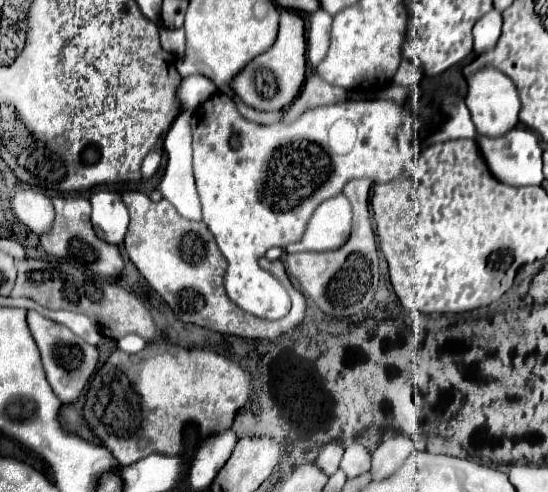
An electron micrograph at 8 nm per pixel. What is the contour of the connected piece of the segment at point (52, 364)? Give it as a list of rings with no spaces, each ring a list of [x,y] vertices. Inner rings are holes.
[[[29,311],[27,313],[27,323],[31,329],[31,335],[41,351],[41,359],[43,359],[43,367],[47,373],[47,381],[53,389],[53,393],[59,397],[59,401],[63,405],[69,405],[73,401],[79,399],[81,391],[85,389],[89,377],[93,375],[97,361],[99,361],[99,353],[93,345],[85,343],[81,337],[73,335],[73,331],[61,327],[59,323],[53,323],[49,319],[45,319],[43,315],[39,315],[37,311]]]

